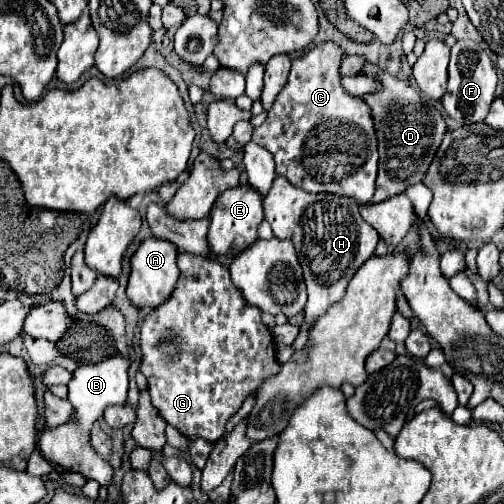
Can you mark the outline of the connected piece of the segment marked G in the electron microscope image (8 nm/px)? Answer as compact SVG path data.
M179 255L179 257L177 257L177 265L179 265L181 275L179 275L179 285L175 285L175 293L171 293L171 297L169 297L163 305L159 305L159 309L153 309L153 311L147 315L147 319L143 321L143 325L141 325L139 347L141 347L141 355L143 355L143 357L141 357L139 371L147 377L153 407L159 411L159 417L161 417L167 425L175 427L181 435L185 435L185 437L189 437L189 439L201 437L201 439L207 439L207 441L217 441L217 439L221 439L229 417L239 411L239 407L241 407L241 403L245 401L247 393L255 391L267 377L273 377L273 375L281 369L281 365L275 361L273 335L271 335L271 331L263 325L263 321L261 321L261 311L255 309L255 307L251 307L251 305L247 305L247 303L243 301L243 295L235 289L233 281L231 281L231 275L229 275L229 269L227 269L225 265L221 265L217 259L197 257L197 255Z

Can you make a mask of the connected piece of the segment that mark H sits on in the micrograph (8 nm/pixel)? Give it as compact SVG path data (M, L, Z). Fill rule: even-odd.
M285 177L275 179L269 195L263 197L263 209L275 237L289 239L295 245L299 263L303 267L309 301L305 305L305 323L301 325L301 333L293 343L295 349L301 349L307 341L309 325L317 317L321 317L333 303L341 301L349 279L367 259L373 257L379 235L359 217L357 201L331 193L307 193L299 187L293 187ZM317 203L319 213L315 213Z

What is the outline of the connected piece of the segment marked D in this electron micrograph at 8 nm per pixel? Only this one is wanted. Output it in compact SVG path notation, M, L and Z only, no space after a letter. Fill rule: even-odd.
M365 63L361 73L381 83L379 91L363 95L373 113L377 147L379 147L377 191L371 203L381 203L393 195L403 193L409 185L419 183L425 177L427 167L431 165L435 151L439 149L441 139L447 131L447 125L443 115L431 103L427 103L407 81L393 77L391 73L373 63Z

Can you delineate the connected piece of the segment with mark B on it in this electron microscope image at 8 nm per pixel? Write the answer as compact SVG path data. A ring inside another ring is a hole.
M113 355L101 363L95 365L79 365L73 371L73 377L69 381L69 395L67 401L73 405L71 421L67 421L61 427L47 427L39 439L37 447L39 451L55 465L81 473L85 477L93 477L99 481L99 485L109 485L113 479L113 469L107 465L91 447L91 427L93 423L103 415L103 409L109 405L123 405L127 401L127 369L129 359L121 355Z

